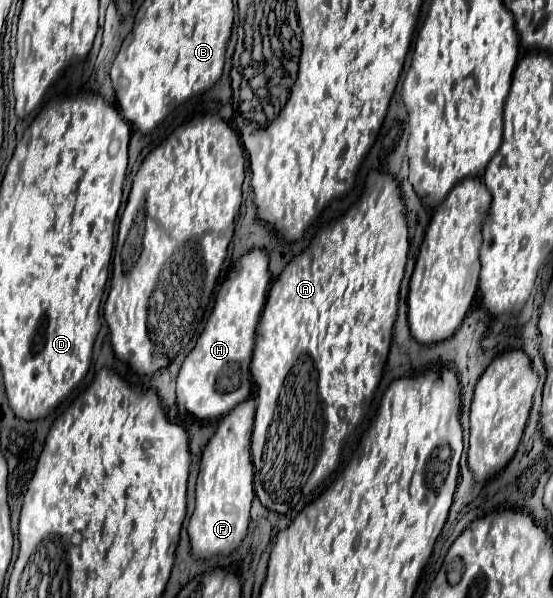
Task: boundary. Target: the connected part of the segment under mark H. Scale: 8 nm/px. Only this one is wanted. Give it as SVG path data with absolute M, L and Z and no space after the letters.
M252 249L244 257L238 259L238 263L232 267L230 275L226 281L220 285L220 291L216 295L216 305L212 309L212 315L208 317L208 323L196 343L196 347L190 351L190 355L184 359L180 375L178 375L178 385L176 385L176 395L178 395L178 409L184 415L194 415L196 419L208 419L216 421L222 419L234 405L246 401L252 393L252 379L250 379L250 359L254 351L254 335L256 335L256 325L260 321L260 313L266 303L266 293L270 285L270 271L268 271L268 255L262 249Z

